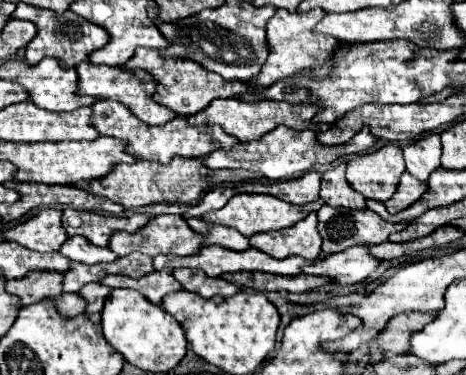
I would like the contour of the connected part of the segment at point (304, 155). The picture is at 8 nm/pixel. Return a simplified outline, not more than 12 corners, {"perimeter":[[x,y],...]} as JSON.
{"perimeter":[[277,127],[259,141],[217,149],[211,169],[261,171],[291,179],[315,165],[359,155],[377,143],[363,127],[327,147],[315,131]]}

